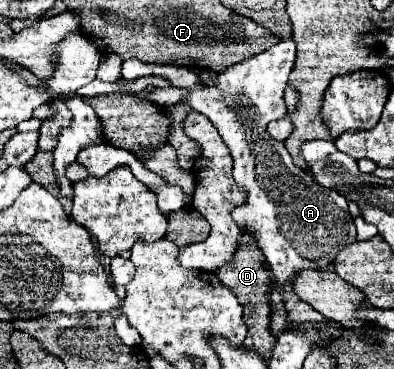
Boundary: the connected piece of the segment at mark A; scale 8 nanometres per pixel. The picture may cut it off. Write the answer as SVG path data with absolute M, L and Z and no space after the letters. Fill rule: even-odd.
M280 39L274 47L266 49L264 53L254 55L254 57L250 57L242 63L236 63L236 65L228 67L226 71L218 73L218 79L210 85L202 83L198 79L198 73L188 67L156 65L156 63L144 65L138 59L124 61L124 79L138 79L144 75L160 75L160 77L170 79L170 83L174 87L186 87L190 91L190 95L186 95L182 101L188 103L194 111L206 115L212 121L212 125L218 129L224 143L228 145L232 159L234 159L234 179L238 181L238 185L242 185L242 189L246 189L246 201L232 209L232 217L234 217L234 221L238 221L238 225L242 225L244 235L250 235L252 239L256 239L256 245L264 253L264 257L274 273L274 279L278 283L278 289L284 293L284 303L290 313L290 317L288 317L290 327L296 327L306 321L322 321L324 319L318 311L314 311L310 305L306 305L304 301L300 301L294 295L294 289L290 285L290 277L294 273L298 273L300 269L326 269L326 265L332 263L334 257L338 255L338 249L344 249L346 245L352 245L356 241L356 229L354 229L354 221L348 213L348 201L338 191L318 185L308 171L296 167L292 163L292 157L286 151L284 143L272 139L266 131L266 125L270 121L286 115L286 105L284 105L282 97L284 97L284 87L286 87L288 75L294 67L294 59L296 59L294 41Z

